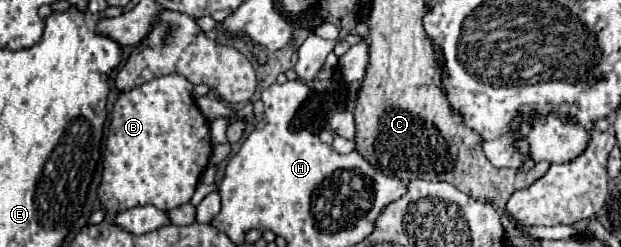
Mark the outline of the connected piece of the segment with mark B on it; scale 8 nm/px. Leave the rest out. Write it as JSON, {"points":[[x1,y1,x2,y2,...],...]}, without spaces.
{"points":[[163,75,151,79,149,83,143,83,141,87,135,87,133,91,119,95,109,125,103,161,103,181,99,187,99,199,111,215,139,205,155,205,161,211,171,211,173,207,179,207,193,197,199,177,211,157,211,137,209,121,195,105,191,91,193,85,185,77]]}

